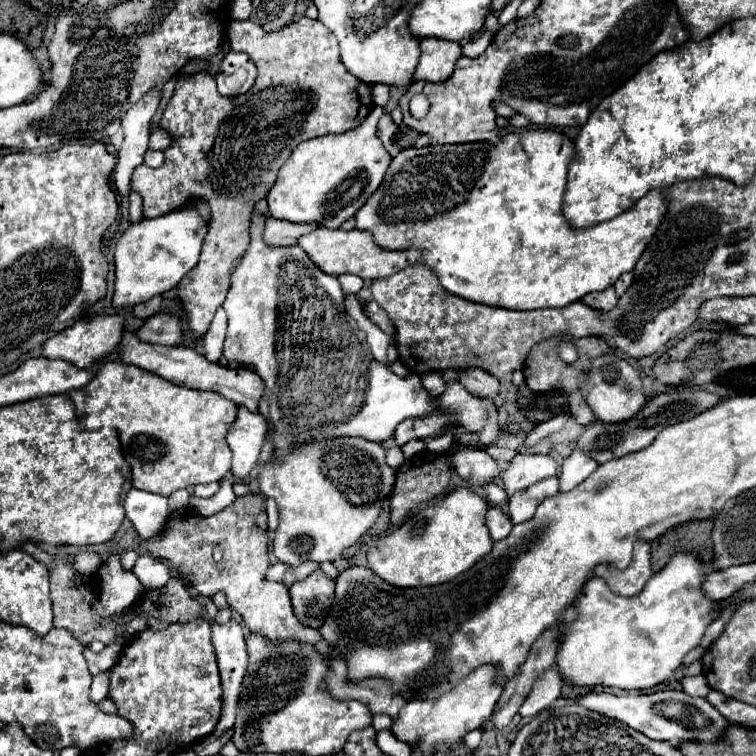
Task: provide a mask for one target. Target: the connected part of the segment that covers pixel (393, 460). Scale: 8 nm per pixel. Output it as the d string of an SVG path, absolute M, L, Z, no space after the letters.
M396 446L386 451L386 462L391 468L396 470L404 461L405 458L400 447Z

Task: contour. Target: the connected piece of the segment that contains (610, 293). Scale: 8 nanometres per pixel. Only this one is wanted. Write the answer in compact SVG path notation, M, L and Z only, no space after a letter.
M607 288L603 292L591 292L589 296L583 296L581 302L587 304L589 308L599 310L599 312L609 312L617 304L617 296L615 296L613 288Z

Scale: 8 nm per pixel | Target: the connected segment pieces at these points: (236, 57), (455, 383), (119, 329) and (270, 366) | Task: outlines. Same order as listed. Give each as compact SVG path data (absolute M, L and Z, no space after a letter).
M229 52L221 60L217 76L221 76L221 94L237 96L247 92L251 88L251 82L255 82L255 64L249 60L247 54Z
M445 370L445 372L441 372L441 376L447 382L447 390L443 392L443 404L447 404L449 408L455 408L455 412L459 412L459 426L463 426L471 432L479 432L487 418L485 404L479 398L471 396L459 384L459 380L457 380L459 376L455 370Z
M91 314L79 322L75 322L71 328L65 328L63 332L55 334L47 344L43 344L43 356L45 358L61 358L67 360L79 368L89 368L93 362L105 358L109 352L119 346L121 336L125 332L125 318L119 314Z
M251 214L251 242L231 274L231 288L223 302L229 318L223 356L233 362L251 364L265 382L259 412L273 426L275 452L281 456L303 442L331 436L361 436L371 442L383 442L393 436L403 420L437 414L441 410L439 396L433 396L423 388L417 374L401 378L373 360L371 350L365 346L363 332L359 332L355 322L349 322L347 318L343 290L335 276L321 272L299 246L279 248L263 242L265 220L267 216L263 214Z

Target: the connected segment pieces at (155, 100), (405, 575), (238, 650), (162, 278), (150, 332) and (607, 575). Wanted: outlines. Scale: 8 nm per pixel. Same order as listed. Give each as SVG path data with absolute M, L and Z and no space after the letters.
M151 88L135 106L129 108L121 126L125 132L125 142L117 156L117 166L113 172L113 184L121 194L129 194L129 180L135 166L143 162L149 142L149 124L157 112L161 90Z
M471 488L451 490L439 504L411 516L401 528L379 536L367 552L369 568L385 582L399 588L435 586L453 580L471 568L493 546L487 524L487 500Z
M231 620L227 624L213 624L211 640L217 656L221 684L223 684L223 704L221 704L219 722L209 736L219 738L225 732L229 732L235 722L239 688L247 670L247 652L245 652L243 628L237 620Z
M193 198L183 208L175 208L159 218L143 218L131 224L115 246L115 306L135 306L155 294L175 288L181 278L197 264L201 244L207 236L211 210L207 200Z
M155 314L143 322L137 330L137 338L147 344L163 344L163 346L179 346L183 342L181 318L175 314Z
M637 540L635 548L633 548L633 560L625 570L617 570L609 564L599 564L595 568L595 576L601 576L607 580L609 588L615 594L621 596L635 596L643 590L643 586L647 584L647 580L651 578L651 550L649 550L649 542L645 540Z

